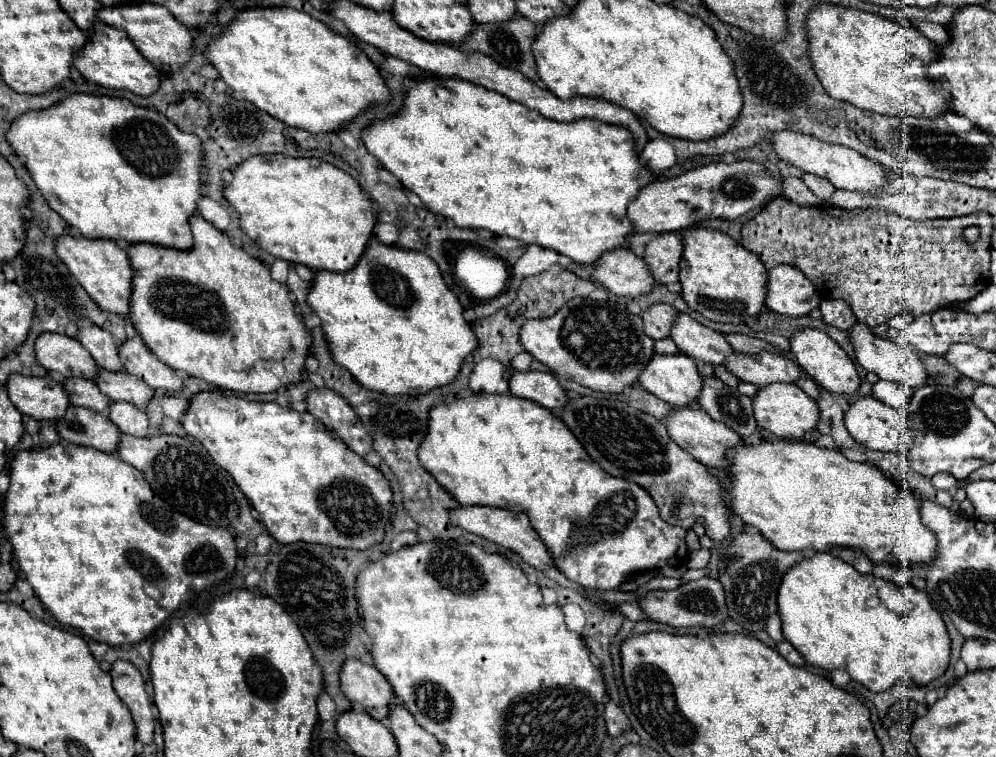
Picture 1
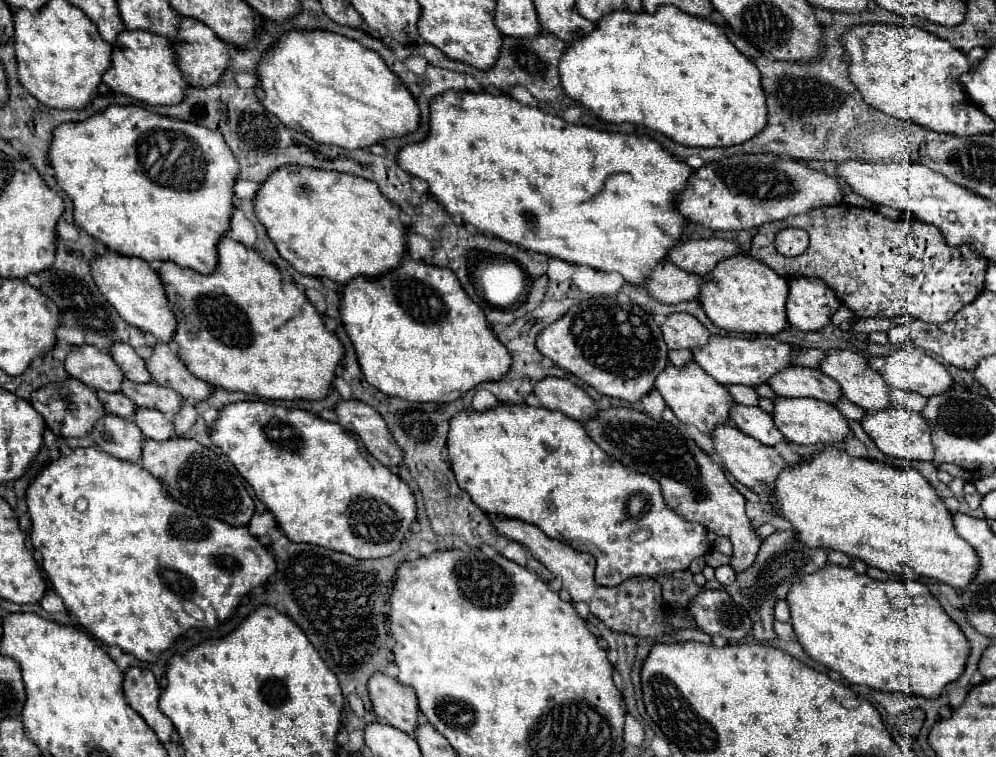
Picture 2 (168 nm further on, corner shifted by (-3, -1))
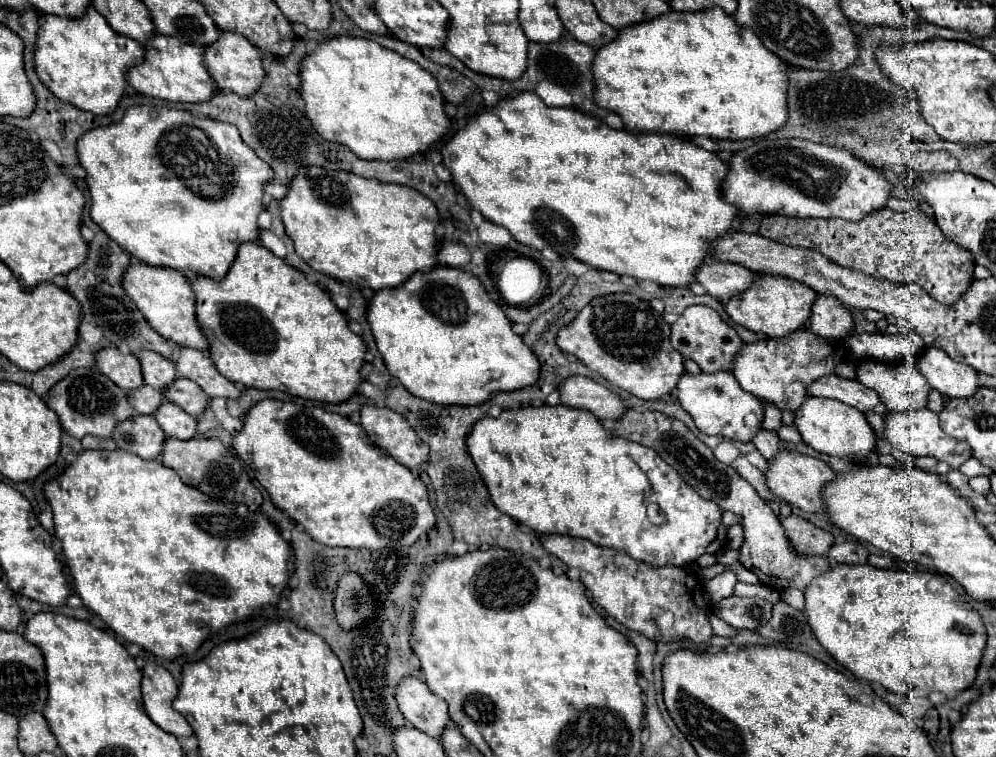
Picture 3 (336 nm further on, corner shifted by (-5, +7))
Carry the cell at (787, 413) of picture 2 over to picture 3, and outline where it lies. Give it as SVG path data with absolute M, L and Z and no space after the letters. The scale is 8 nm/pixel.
M815 396L807 398L807 402L795 414L795 428L811 448L837 458L863 460L877 448L877 436L865 420L865 414L853 410L851 406L845 406L843 402L833 402Z

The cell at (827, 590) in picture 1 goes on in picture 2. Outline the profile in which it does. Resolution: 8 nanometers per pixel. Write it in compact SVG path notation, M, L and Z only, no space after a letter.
M827 564L795 582L787 604L803 650L851 684L937 698L949 682L961 676L969 656L967 638L923 582L879 582L851 568Z

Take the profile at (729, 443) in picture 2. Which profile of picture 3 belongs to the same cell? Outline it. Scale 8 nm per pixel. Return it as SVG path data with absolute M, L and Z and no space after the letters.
M783 450L773 462L769 462L769 470L767 470L767 484L771 492L781 496L783 502L799 506L801 510L811 514L825 514L821 492L823 492L823 486L835 478L837 474L829 468L827 462L803 456L799 452L789 452L789 450Z

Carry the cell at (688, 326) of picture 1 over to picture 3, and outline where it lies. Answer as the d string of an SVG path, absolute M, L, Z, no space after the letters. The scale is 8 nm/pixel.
M803 328L783 338L765 338L755 344L745 344L741 354L733 362L733 376L745 392L753 394L761 402L775 404L781 412L797 412L809 398L807 386L823 376L835 374L835 366L847 360L849 352L841 340L819 340L817 334Z

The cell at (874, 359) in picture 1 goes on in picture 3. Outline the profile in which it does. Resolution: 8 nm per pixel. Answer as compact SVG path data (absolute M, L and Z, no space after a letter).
M927 348L915 360L927 382L947 398L971 398L979 390L977 370L945 356L941 350Z

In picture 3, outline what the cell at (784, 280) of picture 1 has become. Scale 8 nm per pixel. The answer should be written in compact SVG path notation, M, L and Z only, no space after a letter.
M819 294L817 302L813 304L809 330L829 340L841 340L853 332L853 326L855 318L847 306L833 296Z

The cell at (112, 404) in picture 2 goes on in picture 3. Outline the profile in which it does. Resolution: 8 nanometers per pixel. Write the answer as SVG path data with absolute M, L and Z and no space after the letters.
M145 384L145 386L129 392L129 402L139 414L155 414L163 402L163 392Z

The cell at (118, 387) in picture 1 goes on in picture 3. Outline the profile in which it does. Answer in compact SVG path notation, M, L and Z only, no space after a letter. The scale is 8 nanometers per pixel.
M183 376L177 378L163 394L165 394L165 400L181 406L187 414L193 414L195 418L207 410L207 404L211 400L201 390L201 386L197 386L193 380L187 380Z

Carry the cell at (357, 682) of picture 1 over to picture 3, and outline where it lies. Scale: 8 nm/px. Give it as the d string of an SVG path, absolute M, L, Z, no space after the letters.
M405 678L397 688L397 704L403 716L421 732L431 738L441 738L443 730L451 722L447 702L435 696L419 678Z

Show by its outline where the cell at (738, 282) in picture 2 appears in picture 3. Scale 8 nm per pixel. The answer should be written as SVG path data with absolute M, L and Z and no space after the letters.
M763 274L749 290L745 290L745 294L741 294L741 298L731 298L725 304L725 310L733 322L745 326L751 332L757 332L765 338L781 338L787 336L789 332L805 328L815 300L817 292L811 290L809 286L791 278Z

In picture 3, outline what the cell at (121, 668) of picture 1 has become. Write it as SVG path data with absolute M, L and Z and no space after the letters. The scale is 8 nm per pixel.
M147 662L143 670L141 688L143 688L145 710L159 728L177 738L181 736L187 738L193 734L193 728L185 720L185 716L173 708L173 700L177 696L177 682L173 680L169 670L165 670L157 662Z

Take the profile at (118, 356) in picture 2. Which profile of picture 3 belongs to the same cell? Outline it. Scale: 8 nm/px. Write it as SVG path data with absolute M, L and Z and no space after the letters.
M143 352L139 362L141 362L141 368L143 368L145 384L149 384L149 386L153 386L157 390L169 388L177 378L175 364L169 362L167 358L163 358L157 352Z

